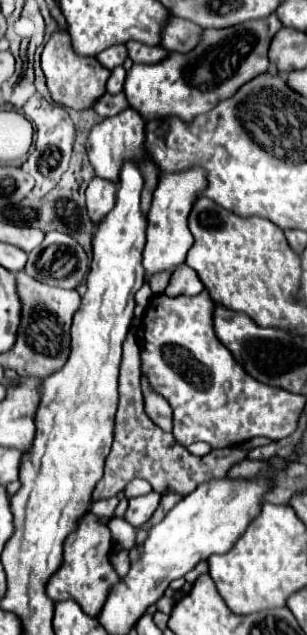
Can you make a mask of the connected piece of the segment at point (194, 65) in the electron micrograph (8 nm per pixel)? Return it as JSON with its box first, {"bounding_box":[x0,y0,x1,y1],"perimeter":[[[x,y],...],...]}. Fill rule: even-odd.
{"bounding_box":[126,16,282,120],"perimeter":[[[268,16],[262,20],[250,20],[232,28],[220,28],[220,30],[202,30],[200,42],[190,52],[170,52],[166,60],[158,64],[134,64],[126,72],[126,98],[136,112],[140,112],[146,120],[150,118],[162,118],[162,116],[180,116],[182,120],[192,120],[196,114],[208,112],[216,102],[226,100],[232,96],[242,84],[248,80],[268,72],[270,60],[268,60],[268,48],[272,42],[272,36],[282,28],[282,22],[278,16]]]}

